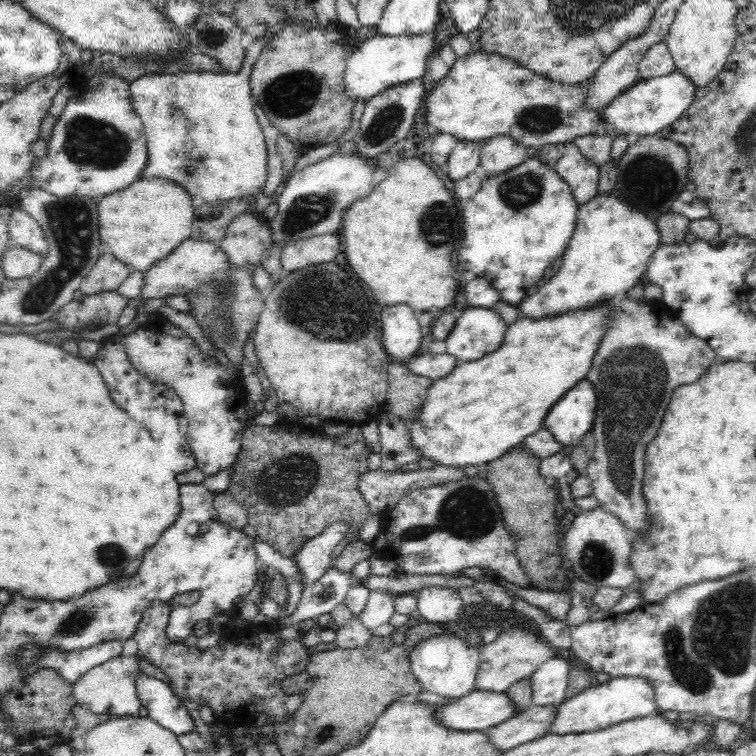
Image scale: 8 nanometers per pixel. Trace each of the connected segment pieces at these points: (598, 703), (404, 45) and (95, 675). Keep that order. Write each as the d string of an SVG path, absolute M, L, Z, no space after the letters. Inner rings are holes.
M610 677L604 683L598 682L597 686L590 686L570 700L560 703L556 720L552 722L552 728L549 729L549 735L594 732L614 723L647 717L656 712L656 695L652 683L640 677Z
M428 31L419 35L388 36L376 33L373 37L356 43L355 52L348 58L344 72L344 94L348 98L357 101L358 98L367 100L386 90L396 86L400 82L415 78L428 78L428 60L434 54L436 48L435 31Z
M120 654L111 658L104 664L92 667L73 684L73 695L82 708L96 714L108 714L112 717L135 716L138 717L138 709L141 702L136 690L136 680L142 674L140 657L135 654Z

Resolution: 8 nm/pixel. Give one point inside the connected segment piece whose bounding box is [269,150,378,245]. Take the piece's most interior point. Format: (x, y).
(313, 201)

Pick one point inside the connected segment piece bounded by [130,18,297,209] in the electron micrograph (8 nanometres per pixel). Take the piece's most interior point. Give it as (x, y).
(202, 133)

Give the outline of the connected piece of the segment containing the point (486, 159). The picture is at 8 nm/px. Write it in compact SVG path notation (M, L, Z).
M494 135L483 142L479 164L486 170L486 174L495 175L519 165L529 152L529 148L510 135Z

